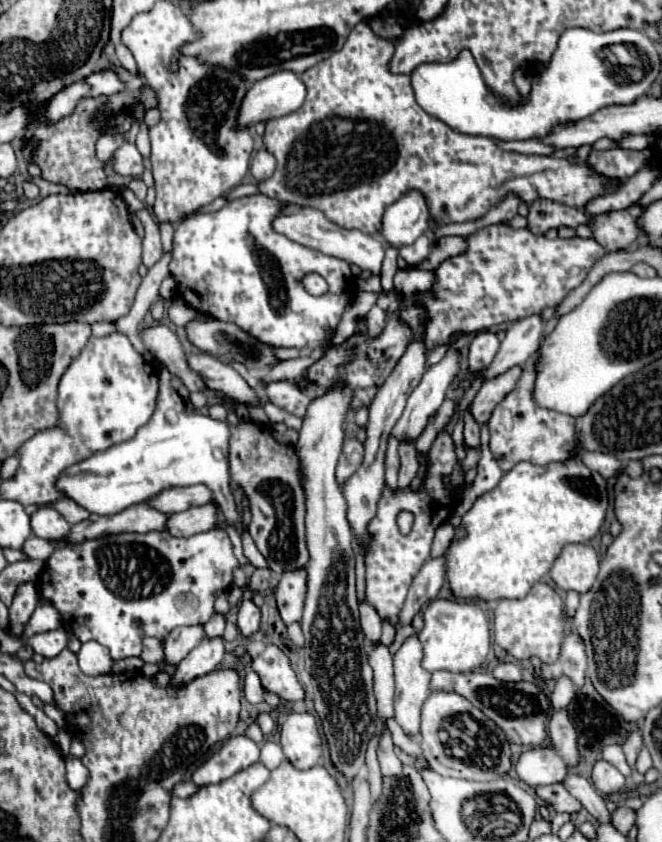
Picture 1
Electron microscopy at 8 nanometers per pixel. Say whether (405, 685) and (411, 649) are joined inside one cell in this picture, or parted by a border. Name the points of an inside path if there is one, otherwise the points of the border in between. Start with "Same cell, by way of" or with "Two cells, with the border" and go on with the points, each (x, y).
Same cell, by way of (407, 667)

